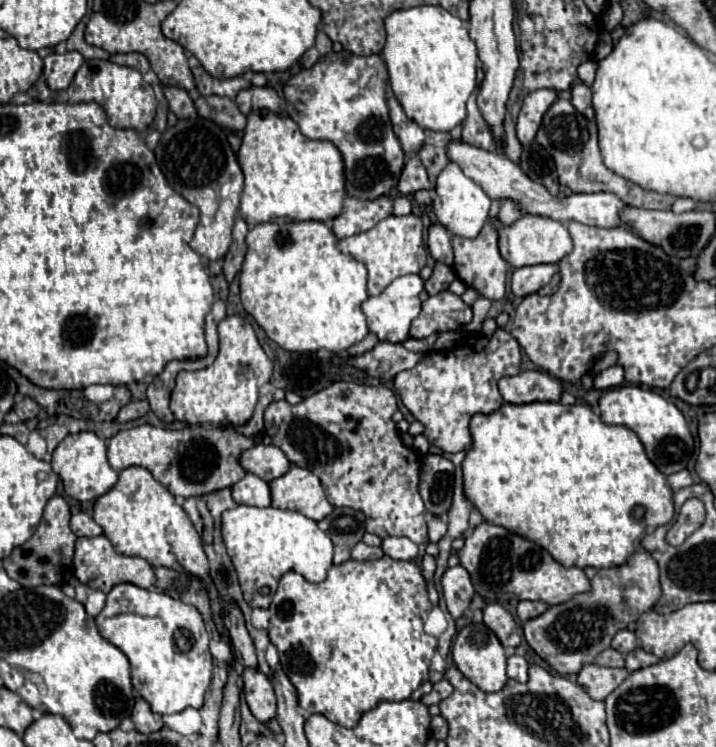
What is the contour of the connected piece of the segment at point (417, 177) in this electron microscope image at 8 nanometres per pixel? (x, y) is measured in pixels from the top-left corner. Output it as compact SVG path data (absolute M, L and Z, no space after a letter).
M408 157L404 171L400 175L400 181L398 181L398 191L402 195L408 195L408 193L416 193L420 189L430 189L428 173L426 173L420 157L416 157L416 159Z

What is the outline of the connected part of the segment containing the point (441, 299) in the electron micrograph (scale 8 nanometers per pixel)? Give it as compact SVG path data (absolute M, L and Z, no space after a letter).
M442 291L422 303L422 313L412 321L409 336L426 339L436 331L456 331L460 325L470 321L472 309L466 307L456 293Z

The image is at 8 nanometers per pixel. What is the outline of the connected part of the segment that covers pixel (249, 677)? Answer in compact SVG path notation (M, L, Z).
M244 669L242 681L244 681L244 697L252 715L262 723L272 719L276 715L276 697L270 679L258 669Z

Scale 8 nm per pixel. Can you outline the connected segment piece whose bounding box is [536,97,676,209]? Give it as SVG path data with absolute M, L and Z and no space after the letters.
M560 97L554 105L550 105L550 109L546 111L546 117L542 119L542 125L538 129L536 141L546 151L550 151L550 155L554 157L554 163L556 163L556 169L558 169L558 181L562 185L570 187L574 193L610 191L618 199L626 201L628 205L644 207L644 209L670 209L674 199L676 199L672 195L662 195L662 193L656 193L656 191L646 191L646 189L630 183L628 179L618 177L610 169L606 169L606 165L602 163L602 157L600 157L600 149L598 149L596 123L588 121L584 115L580 115L572 107L572 103L568 99Z

